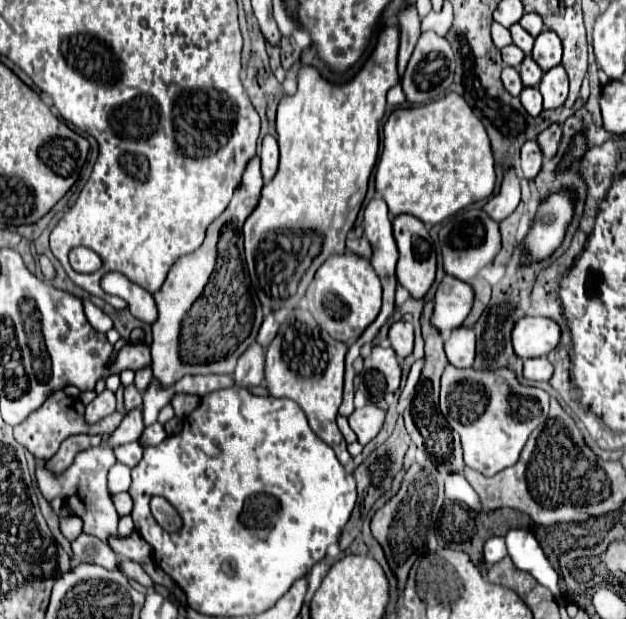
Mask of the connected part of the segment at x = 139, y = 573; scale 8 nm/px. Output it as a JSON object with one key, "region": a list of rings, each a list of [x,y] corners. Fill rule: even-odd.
{"region":[[[120,561],[120,569],[130,577],[130,579],[134,579],[134,581],[138,581],[140,585],[144,585],[148,591],[154,591],[154,581],[142,571],[142,567],[138,565],[138,563],[134,563],[134,561]]]}

